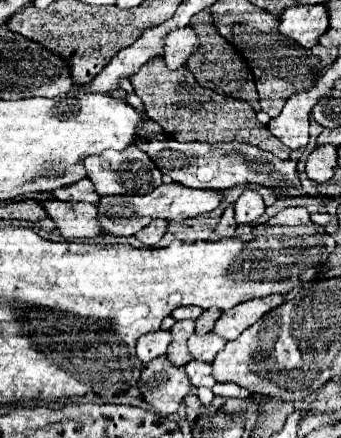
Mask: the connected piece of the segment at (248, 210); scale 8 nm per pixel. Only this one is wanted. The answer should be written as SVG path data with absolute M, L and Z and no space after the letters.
M248 187L246 191L242 191L238 201L234 203L236 221L238 223L252 223L264 213L264 207L266 205L262 203L262 195L258 193L258 189L256 187Z

